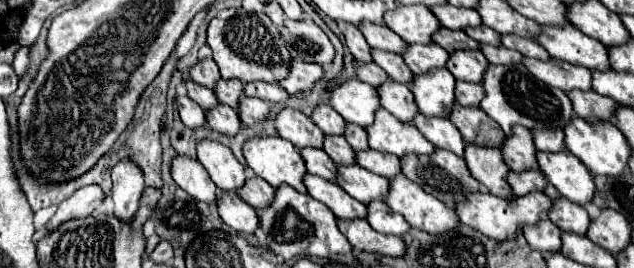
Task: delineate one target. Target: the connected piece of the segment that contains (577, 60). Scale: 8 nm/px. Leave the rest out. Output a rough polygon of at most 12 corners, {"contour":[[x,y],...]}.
{"contour":[[545,26],[537,40],[557,60],[611,70],[607,46],[577,28]]}

